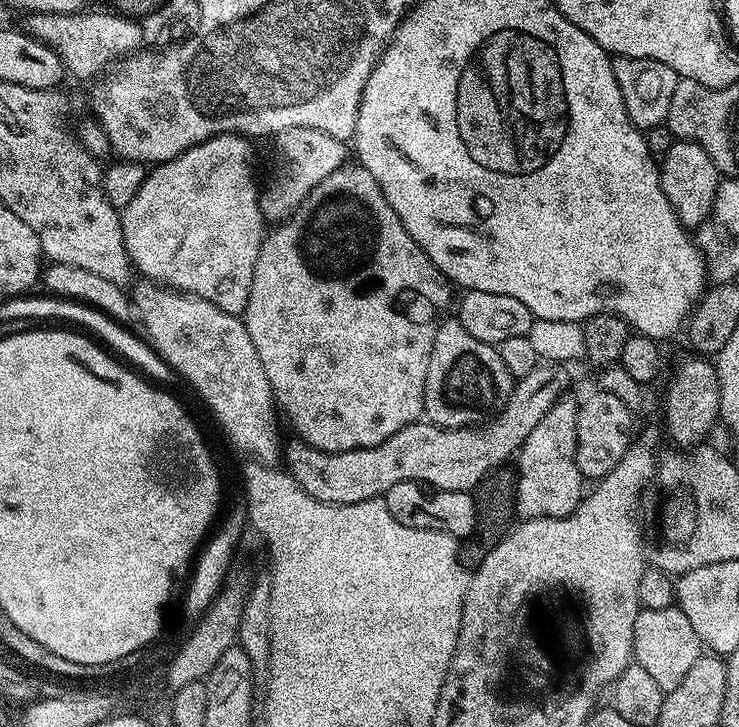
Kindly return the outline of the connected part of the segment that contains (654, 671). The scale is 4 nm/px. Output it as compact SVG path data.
M673 606L654 610L653 608L641 607L638 618L634 622L634 653L635 663L642 666L642 670L650 673L654 682L662 686L664 693L674 690L686 673L693 668L694 662L702 655L702 645L698 634L694 634L694 626L690 626L690 618L680 607Z

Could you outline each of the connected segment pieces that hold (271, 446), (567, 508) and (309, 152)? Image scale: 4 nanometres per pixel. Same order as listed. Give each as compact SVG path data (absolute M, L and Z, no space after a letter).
M140 282L136 289L131 289L130 299L134 305L135 315L140 316L144 328L148 331L147 339L153 348L163 356L177 377L185 376L190 388L204 393L212 408L215 408L215 423L224 427L228 440L248 458L261 464L276 466L282 460L282 439L280 428L276 425L278 405L272 394L270 378L266 378L266 370L262 370L262 362L258 359L258 350L254 350L254 342L250 342L250 334L246 330L243 319L231 312L218 310L210 302L186 292L178 292L174 288L166 288L155 282Z
M565 394L560 401L530 430L530 438L521 446L518 455L515 457L516 477L516 512L524 518L533 516L569 516L580 504L586 492L586 481L583 474L578 470L576 461L576 447L578 446L578 414L580 404L571 400L571 395Z
M291 128L285 132L275 133L276 156L280 159L280 169L276 172L276 188L263 189L260 197L260 209L265 221L283 222L291 216L292 212L302 203L322 182L322 178L328 178L345 164L345 141L334 138L322 130L313 128Z

